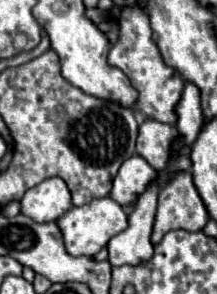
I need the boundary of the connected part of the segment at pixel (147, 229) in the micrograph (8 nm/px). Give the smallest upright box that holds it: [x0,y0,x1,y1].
[108,171,174,267]

